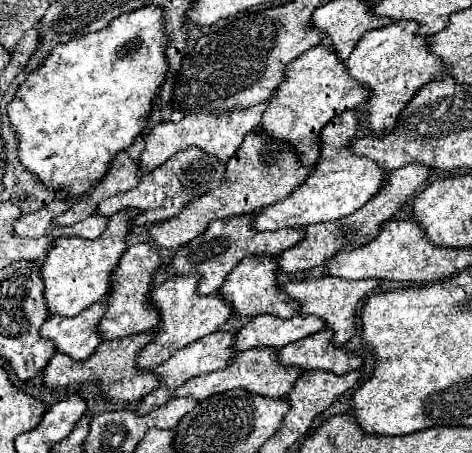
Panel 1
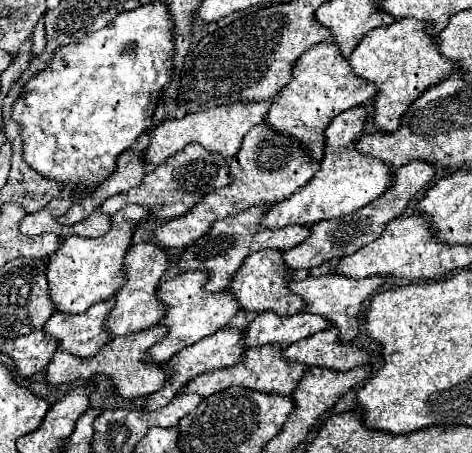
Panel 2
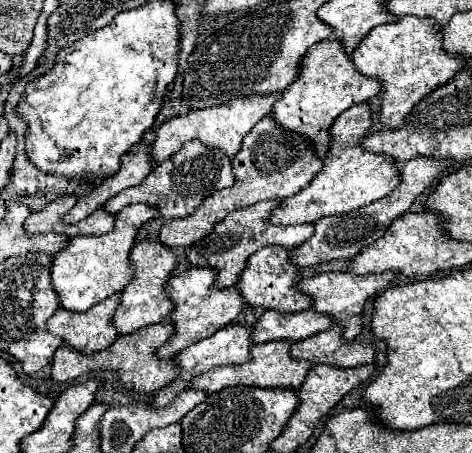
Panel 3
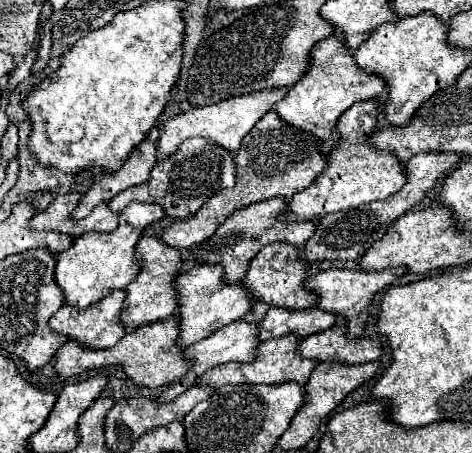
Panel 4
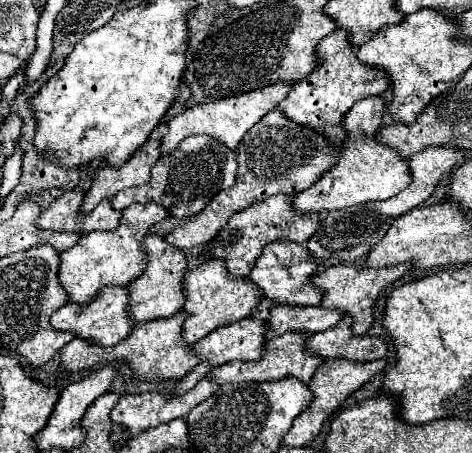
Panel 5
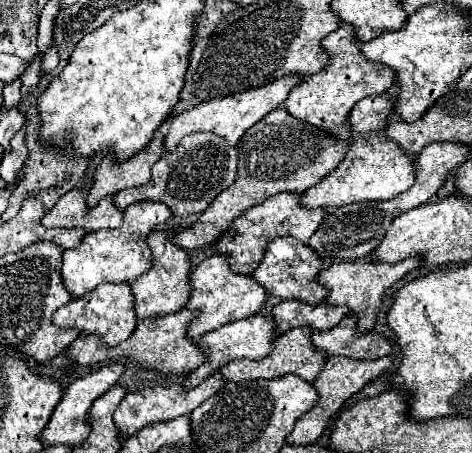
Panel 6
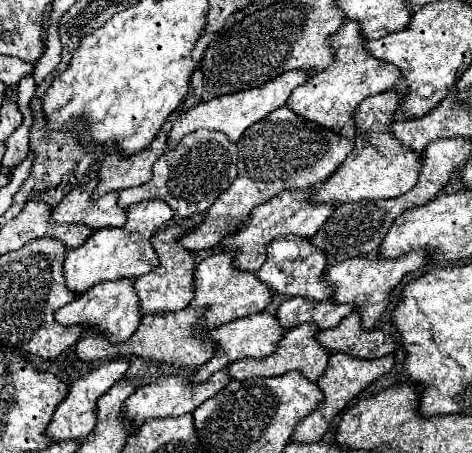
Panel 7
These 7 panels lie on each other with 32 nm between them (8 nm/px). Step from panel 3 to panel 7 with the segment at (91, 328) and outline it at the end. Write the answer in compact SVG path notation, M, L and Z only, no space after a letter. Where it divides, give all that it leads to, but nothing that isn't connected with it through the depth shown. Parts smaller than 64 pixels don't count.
M114 280L114 282L100 282L92 286L88 292L78 296L72 304L60 308L56 312L56 322L70 326L70 324L88 324L90 328L98 328L100 332L108 332L108 338L112 342L128 340L140 326L142 314L140 314L140 298L134 290L132 280Z

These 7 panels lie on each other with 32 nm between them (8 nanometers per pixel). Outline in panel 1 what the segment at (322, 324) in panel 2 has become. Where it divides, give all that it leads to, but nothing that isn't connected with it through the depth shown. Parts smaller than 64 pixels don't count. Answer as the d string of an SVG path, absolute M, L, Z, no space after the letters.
M262 314L252 318L238 334L236 334L236 348L284 348L296 340L302 340L310 334L324 330L324 320L316 316L292 316L282 320L272 314Z

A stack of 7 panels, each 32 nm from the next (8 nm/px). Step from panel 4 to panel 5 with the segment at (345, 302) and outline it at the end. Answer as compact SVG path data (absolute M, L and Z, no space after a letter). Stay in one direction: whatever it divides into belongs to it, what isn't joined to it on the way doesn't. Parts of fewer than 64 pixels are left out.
M404 262L404 264L396 264L396 266L382 266L382 268L366 268L364 264L356 264L356 266L350 266L350 264L340 264L340 266L332 266L328 270L322 270L320 274L316 274L312 278L312 282L322 288L326 294L322 298L322 306L326 308L340 308L340 310L346 310L348 316L354 318L354 324L352 324L352 332L356 336L362 336L368 332L368 328L372 326L372 320L374 320L374 306L376 306L376 300L378 296L382 294L382 290L386 290L388 286L392 286L396 280L400 280L406 272L412 270L412 264L410 262Z

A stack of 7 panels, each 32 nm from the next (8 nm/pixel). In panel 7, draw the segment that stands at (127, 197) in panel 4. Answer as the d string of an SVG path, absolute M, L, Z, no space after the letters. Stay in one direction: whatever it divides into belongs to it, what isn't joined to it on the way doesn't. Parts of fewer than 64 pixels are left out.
M196 130L184 136L180 144L176 144L156 160L154 176L150 182L136 188L122 190L118 204L122 208L128 208L130 204L142 200L162 198L182 218L204 214L216 202L216 198L234 182L236 162L238 162L238 148L224 132Z

